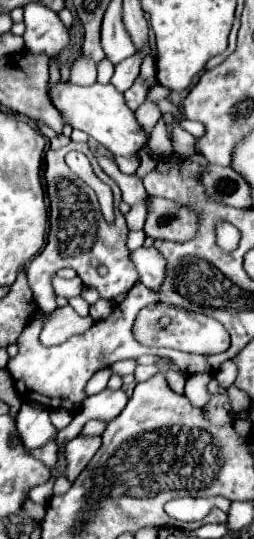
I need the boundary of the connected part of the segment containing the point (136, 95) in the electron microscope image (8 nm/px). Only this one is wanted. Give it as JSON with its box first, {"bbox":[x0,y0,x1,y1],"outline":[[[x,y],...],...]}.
{"bbox":[124,78,148,110],"outline":[[[138,78],[138,80],[134,82],[134,86],[124,94],[124,96],[126,96],[126,104],[128,104],[132,110],[136,110],[136,108],[146,100],[146,92],[148,92],[146,84]]]}

